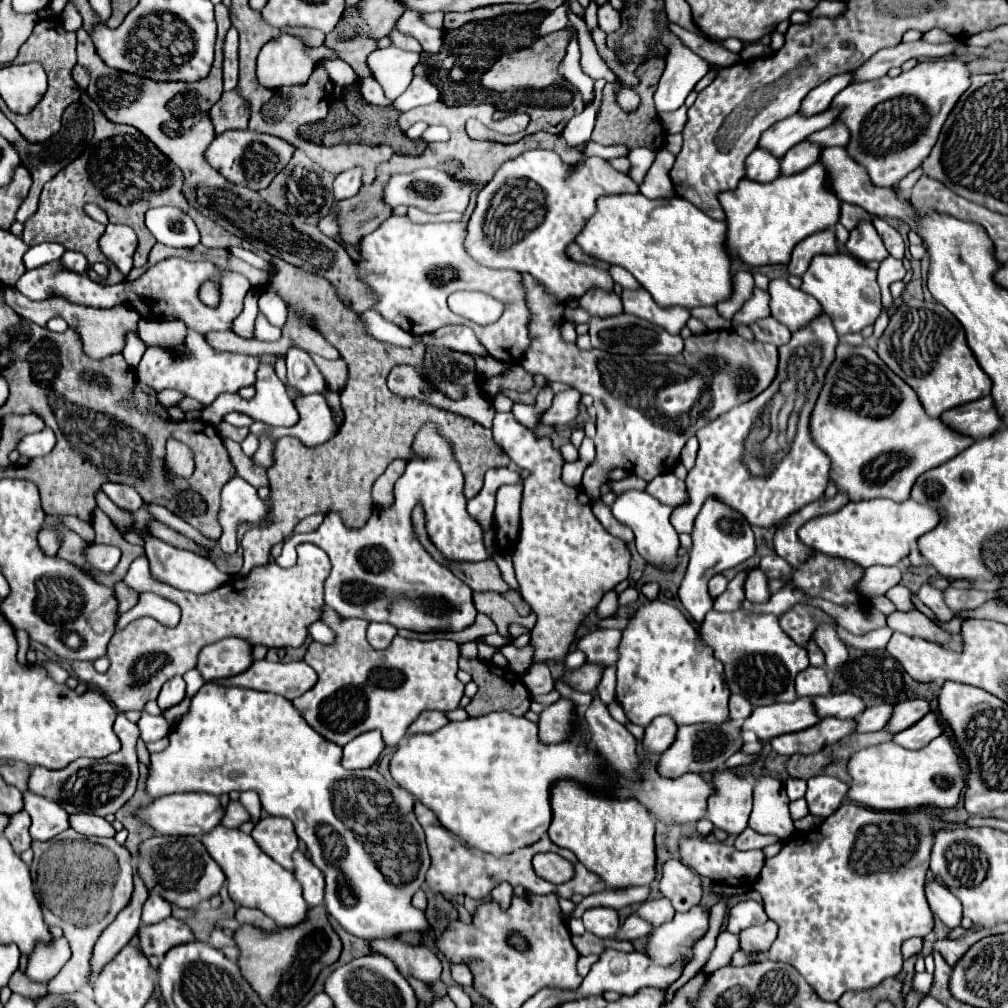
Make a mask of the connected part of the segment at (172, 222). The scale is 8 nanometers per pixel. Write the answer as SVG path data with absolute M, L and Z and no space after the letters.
M149 209L145 215L145 223L153 237L167 247L195 247L199 243L199 231L195 223L181 209Z

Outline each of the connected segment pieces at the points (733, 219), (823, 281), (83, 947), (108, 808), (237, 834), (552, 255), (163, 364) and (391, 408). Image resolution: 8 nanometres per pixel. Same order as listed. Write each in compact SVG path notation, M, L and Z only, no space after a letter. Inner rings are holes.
M815 163L793 177L779 175L771 183L741 179L737 189L719 193L719 201L727 215L725 247L733 257L751 267L787 265L791 251L799 241L821 229L835 227L841 203L831 191L827 171L821 163Z
M849 253L813 257L809 269L803 275L801 289L813 295L823 311L833 319L833 327L839 335L859 333L863 327L873 325L881 313L881 293L877 285L877 271L857 261Z
M67 829L65 833L59 833L45 843L35 841L33 851L35 857L31 863L31 879L35 891L39 891L41 897L45 923L49 927L61 927L73 951L71 959L49 981L47 993L77 993L83 989L85 977L89 975L93 943L115 921L117 913L129 905L129 897L133 897L131 853L115 839L85 837L73 829Z
M117 715L115 735L121 739L121 751L103 759L77 759L61 771L49 771L45 767L31 767L27 789L45 799L57 801L67 813L91 813L105 817L115 813L129 801L135 793L139 779L139 759L137 759L137 739L141 737L135 723L125 715Z
M217 825L217 829L213 829L211 833L203 835L201 841L203 841L205 849L209 851L209 855L223 869L223 873L227 877L229 897L233 899L235 905L261 909L279 927L299 925L301 921L305 921L305 917L309 913L309 907L305 905L305 899L301 895L299 881L293 877L291 871L283 869L271 857L267 857L255 845L251 835L245 835L239 829L225 829L225 827Z
M525 151L517 159L503 163L479 193L467 227L465 251L489 269L531 273L561 303L569 297L579 299L589 289L613 291L613 279L607 271L575 263L565 255L567 243L577 237L585 221L595 213L595 201L611 193L639 193L639 187L627 173L615 171L599 157L589 159L571 173L571 165L563 163L553 151Z
M187 329L187 335L183 339L183 351L161 345L149 345L135 373L139 381L153 387L155 391L177 389L185 397L197 399L201 405L211 405L221 393L237 393L243 387L255 385L257 365L259 365L257 357L213 349L207 343L205 335Z
M279 259L279 273L269 273L269 281L263 287L265 291L273 291L277 293L287 307L293 309L293 313L299 317L301 323L309 323L313 325L337 351L339 355L345 359L347 369L349 369L349 377L347 377L347 385L339 391L341 395L341 407L343 407L343 423L337 431L335 437L331 437L327 443L319 445L319 447L307 447L303 445L297 437L281 437L275 445L275 465L267 471L269 477L269 515L273 517L271 523L263 523L261 527L255 527L247 531L240 544L243 549L243 569L239 571L239 575L245 575L249 569L255 569L257 565L269 565L271 559L271 547L275 543L279 543L281 539L289 537L295 529L295 525L313 515L313 513L329 513L329 511L339 511L345 525L349 527L361 527L365 525L365 521L371 515L373 509L373 499L371 499L371 485L373 481L387 469L387 465L393 459L403 457L405 461L413 459L413 441L417 431L427 425L427 423L435 423L437 425L437 433L443 435L451 447L453 447L453 455L455 461L459 463L463 477L465 477L465 497L475 497L481 487L483 487L483 475L487 469L493 467L507 467L509 465L509 457L493 443L491 431L477 425L475 421L469 421L465 417L453 415L453 413L445 413L439 411L427 403L407 403L407 401L399 401L393 399L393 393L387 389L387 375L393 369L393 365L413 365L417 369L423 369L423 357L425 357L425 347L423 345L415 345L415 347L395 347L395 345L385 345L379 343L375 339L369 339L363 331L361 331L361 323L357 323L357 315L351 313L335 295L335 289L331 287L329 281L325 281L323 277L315 277L313 273L307 273L303 269L297 269L285 261Z

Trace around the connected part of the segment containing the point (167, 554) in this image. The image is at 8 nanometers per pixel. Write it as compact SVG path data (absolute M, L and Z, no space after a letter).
M133 527L131 531L143 537L143 541L145 541L145 555L149 559L151 575L157 581L173 585L173 587L183 589L183 591L191 591L191 593L209 593L211 589L217 589L221 585L225 585L225 581L229 581L229 575L219 571L211 559L197 557L191 551L181 551L181 549L177 549L177 547L173 547L173 545L169 545L169 543L157 539L157 537L153 537L151 533L137 529L137 527Z

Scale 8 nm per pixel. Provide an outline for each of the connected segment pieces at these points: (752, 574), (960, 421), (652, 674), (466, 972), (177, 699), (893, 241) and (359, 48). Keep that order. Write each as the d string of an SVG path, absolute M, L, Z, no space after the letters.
M751 569L745 581L745 597L751 601L767 601L769 589L767 589L767 577L761 573L761 569Z
M991 397L977 399L971 403L965 403L961 407L949 409L941 415L941 421L949 429L953 429L961 435L969 435L973 439L989 437L991 433L995 433L1001 427L1001 419L995 411Z
M661 599L645 601L643 605L639 605L629 617L627 627L623 629L621 645L617 647L617 651L617 703L625 709L631 723L647 727L659 715L673 717L677 727L695 723L723 725L725 721L729 721L729 689L723 681L723 665L713 657L713 649L701 643L693 623L687 621L677 607Z
M451 965L451 975L453 975L453 981L459 983L461 987L473 987L471 969L467 965Z
M175 677L173 681L167 681L157 697L157 705L161 711L171 709L173 705L179 705L185 699L185 681L183 677Z
M873 219L873 225L875 225L877 233L881 235L881 239L883 239L885 249L889 251L889 255L895 257L895 259L903 259L905 243L903 243L903 237L899 235L899 231L893 229L885 219Z
M337 29L325 37L325 45L339 51L341 59L347 61L357 75L369 75L367 55L377 49L377 41L371 37L355 37L351 41L339 41Z

